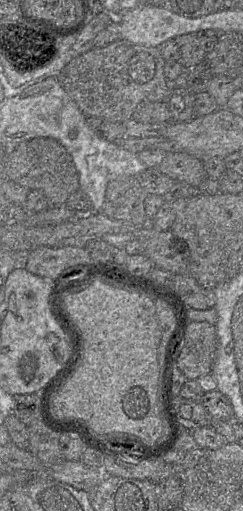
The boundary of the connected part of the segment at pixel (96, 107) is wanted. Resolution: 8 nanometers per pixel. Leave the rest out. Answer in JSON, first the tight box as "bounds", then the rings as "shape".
{"bounds":[57,40,171,123],"shape":[[[125,40],[93,48],[76,56],[57,79],[86,117],[126,123],[142,102],[167,102],[171,83],[164,74],[165,59],[158,47],[147,47]]]}

